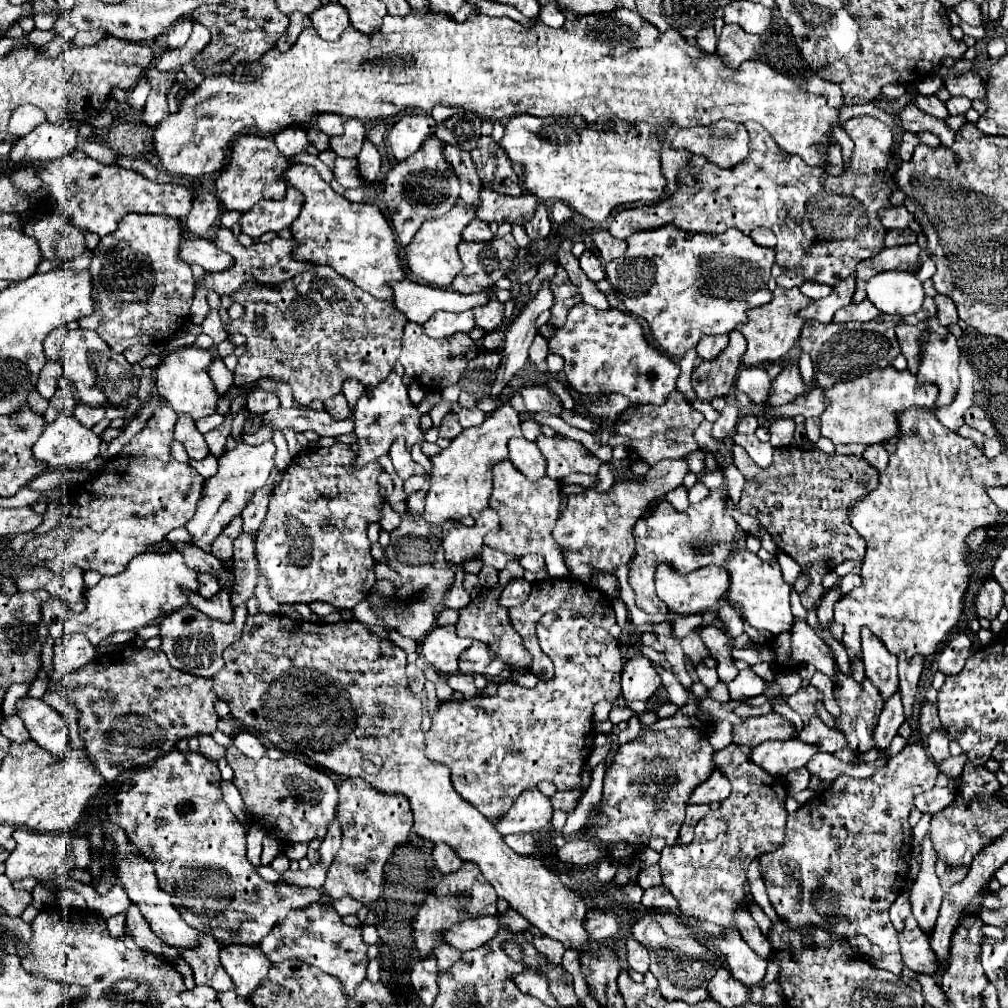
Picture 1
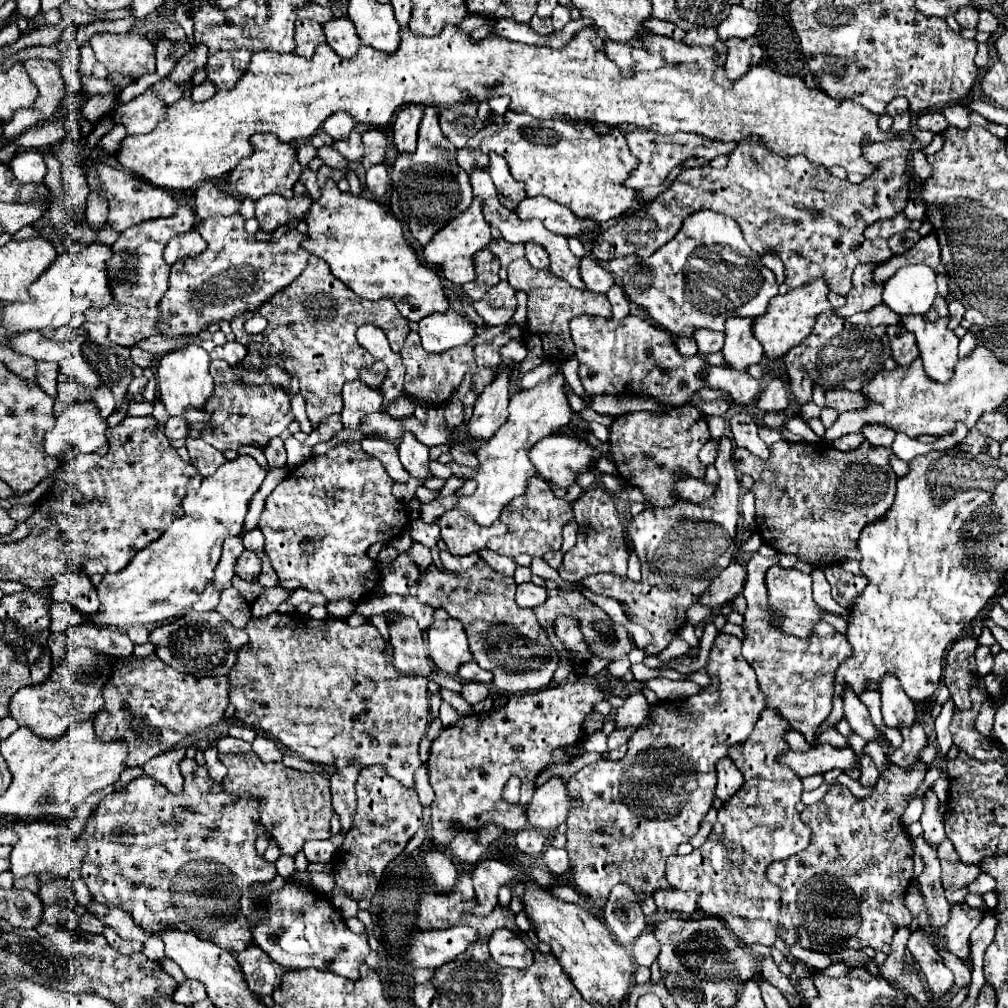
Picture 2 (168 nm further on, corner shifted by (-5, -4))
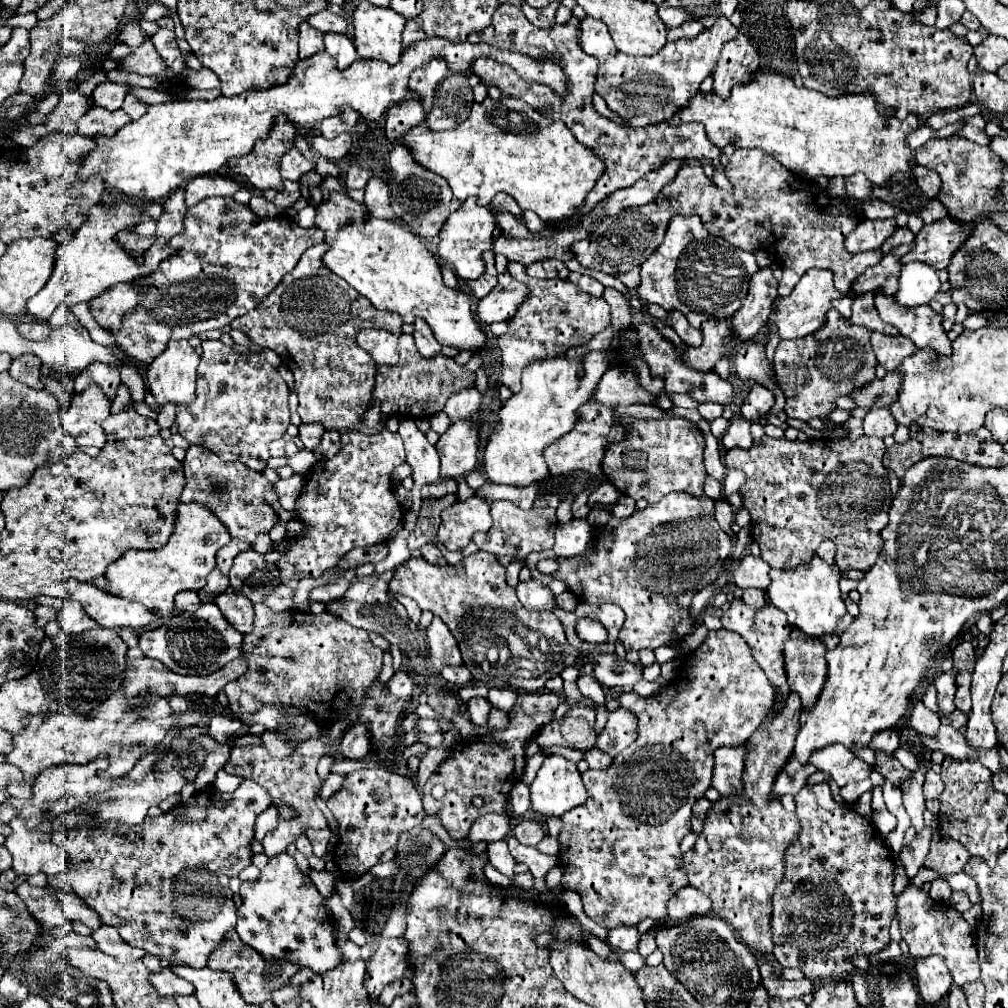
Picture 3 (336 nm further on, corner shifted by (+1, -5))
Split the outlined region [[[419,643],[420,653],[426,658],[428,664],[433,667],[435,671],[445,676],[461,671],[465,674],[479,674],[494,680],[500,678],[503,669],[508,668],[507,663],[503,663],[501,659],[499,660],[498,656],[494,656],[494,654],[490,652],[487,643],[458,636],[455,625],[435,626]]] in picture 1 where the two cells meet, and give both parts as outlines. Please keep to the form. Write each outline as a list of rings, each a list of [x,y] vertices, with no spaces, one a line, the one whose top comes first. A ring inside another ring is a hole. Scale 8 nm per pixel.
[[[455,625],[435,626],[419,643],[420,653],[428,664],[449,676],[459,671],[461,652],[470,648],[473,639],[458,636]]]
[[[473,641],[470,648],[461,652],[459,657],[459,671],[465,674],[479,674],[494,680],[500,678],[503,669],[507,668],[507,663],[494,656],[487,643],[482,641]]]

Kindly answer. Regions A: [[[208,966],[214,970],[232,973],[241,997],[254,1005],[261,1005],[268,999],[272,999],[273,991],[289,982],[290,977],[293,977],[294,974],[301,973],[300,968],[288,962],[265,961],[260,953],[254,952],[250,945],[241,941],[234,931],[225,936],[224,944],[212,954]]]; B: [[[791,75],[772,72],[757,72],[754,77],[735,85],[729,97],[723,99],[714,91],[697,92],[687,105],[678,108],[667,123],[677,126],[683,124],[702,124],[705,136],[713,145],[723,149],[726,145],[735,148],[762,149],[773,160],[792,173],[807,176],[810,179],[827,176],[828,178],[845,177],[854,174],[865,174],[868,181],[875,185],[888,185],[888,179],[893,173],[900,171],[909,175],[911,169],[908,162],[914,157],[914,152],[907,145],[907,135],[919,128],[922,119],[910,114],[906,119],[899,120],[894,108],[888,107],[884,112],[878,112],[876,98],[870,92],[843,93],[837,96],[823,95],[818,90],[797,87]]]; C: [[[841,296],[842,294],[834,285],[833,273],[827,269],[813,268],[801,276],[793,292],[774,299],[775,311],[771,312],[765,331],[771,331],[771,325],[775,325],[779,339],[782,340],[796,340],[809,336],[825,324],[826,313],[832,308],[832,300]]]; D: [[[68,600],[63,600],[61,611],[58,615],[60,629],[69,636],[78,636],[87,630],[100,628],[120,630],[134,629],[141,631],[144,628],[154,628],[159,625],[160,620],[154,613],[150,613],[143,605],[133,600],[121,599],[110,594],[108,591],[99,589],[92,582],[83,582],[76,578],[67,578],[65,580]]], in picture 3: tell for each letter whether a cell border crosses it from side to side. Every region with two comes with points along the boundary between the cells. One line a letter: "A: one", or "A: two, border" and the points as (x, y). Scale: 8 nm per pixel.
A: one
B: one
C: one
D: two, border (69, 599), (75, 600), (81, 609), (100, 627)

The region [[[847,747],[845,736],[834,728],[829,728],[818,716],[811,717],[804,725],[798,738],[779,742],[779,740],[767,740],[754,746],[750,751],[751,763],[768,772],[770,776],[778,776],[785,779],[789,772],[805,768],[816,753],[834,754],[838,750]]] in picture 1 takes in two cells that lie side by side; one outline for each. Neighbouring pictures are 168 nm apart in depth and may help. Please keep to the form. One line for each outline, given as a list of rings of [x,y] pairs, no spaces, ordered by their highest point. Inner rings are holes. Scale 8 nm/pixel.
[[[818,716],[811,717],[798,736],[799,740],[818,748],[818,753],[834,754],[847,747],[845,736],[834,728],[829,728]]]
[[[792,738],[779,742],[779,740],[767,740],[754,746],[750,751],[751,763],[768,772],[770,776],[778,776],[785,779],[789,772],[805,768],[818,753],[818,748]]]

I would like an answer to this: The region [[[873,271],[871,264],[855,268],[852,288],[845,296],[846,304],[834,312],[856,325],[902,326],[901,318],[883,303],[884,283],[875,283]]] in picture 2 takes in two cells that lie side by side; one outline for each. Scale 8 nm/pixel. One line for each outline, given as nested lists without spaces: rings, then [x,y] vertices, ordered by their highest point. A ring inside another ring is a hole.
[[[862,264],[852,275],[852,288],[845,296],[846,304],[834,309],[836,314],[848,319],[854,314],[870,311],[883,303],[884,283],[875,283],[874,266]]]
[[[884,303],[871,308],[870,311],[854,314],[848,318],[848,321],[856,325],[870,327],[879,325],[902,326],[901,318]]]

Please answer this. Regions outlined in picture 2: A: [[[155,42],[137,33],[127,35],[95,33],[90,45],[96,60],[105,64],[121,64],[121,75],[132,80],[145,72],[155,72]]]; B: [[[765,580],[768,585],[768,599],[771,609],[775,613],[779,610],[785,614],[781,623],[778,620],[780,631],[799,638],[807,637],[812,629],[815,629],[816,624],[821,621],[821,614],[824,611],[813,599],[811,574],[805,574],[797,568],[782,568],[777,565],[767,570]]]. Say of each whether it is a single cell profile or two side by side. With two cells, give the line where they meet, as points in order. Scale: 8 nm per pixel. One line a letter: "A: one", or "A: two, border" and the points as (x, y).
A: one
B: one

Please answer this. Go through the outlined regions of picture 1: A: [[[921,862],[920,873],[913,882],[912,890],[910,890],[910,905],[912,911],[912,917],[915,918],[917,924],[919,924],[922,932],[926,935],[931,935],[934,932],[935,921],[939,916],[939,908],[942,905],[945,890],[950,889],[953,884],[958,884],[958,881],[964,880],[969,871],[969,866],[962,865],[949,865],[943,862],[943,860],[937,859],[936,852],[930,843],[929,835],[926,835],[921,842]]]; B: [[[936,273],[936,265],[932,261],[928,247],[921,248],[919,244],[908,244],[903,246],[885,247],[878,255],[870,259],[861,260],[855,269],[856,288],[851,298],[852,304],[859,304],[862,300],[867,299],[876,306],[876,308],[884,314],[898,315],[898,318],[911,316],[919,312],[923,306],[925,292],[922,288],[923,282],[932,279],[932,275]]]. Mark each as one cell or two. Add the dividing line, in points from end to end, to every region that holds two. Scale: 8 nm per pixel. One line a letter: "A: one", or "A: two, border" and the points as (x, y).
A: two, border (937, 859), (934, 864), (935, 874), (944, 890)
B: two, border (923, 281), (908, 270), (887, 269), (879, 271), (872, 275), (865, 283), (867, 298)

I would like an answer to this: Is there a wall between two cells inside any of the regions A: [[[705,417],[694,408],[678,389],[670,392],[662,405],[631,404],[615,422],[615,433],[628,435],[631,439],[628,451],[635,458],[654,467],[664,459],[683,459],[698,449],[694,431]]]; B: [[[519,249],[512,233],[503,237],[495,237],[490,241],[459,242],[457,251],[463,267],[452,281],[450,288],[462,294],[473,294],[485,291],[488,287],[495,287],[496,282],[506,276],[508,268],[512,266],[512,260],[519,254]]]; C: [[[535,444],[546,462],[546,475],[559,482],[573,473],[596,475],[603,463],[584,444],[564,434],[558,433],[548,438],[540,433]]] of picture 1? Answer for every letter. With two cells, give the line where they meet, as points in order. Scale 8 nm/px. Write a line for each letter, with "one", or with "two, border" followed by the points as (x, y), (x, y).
A: one
B: one
C: one

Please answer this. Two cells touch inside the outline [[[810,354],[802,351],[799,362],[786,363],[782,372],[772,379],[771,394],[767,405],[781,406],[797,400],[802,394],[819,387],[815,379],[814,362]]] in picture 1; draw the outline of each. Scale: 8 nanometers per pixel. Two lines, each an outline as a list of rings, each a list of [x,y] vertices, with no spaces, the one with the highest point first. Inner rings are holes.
[[[802,351],[800,354],[798,368],[800,368],[800,376],[802,376],[802,379],[806,384],[810,384],[812,380],[815,379],[815,373],[814,373],[814,362],[812,362],[810,358],[810,354]]]
[[[786,363],[782,372],[772,379],[771,394],[767,405],[781,406],[797,400],[802,394],[811,392],[819,387],[818,380],[814,379],[806,384],[800,376],[798,364]]]

